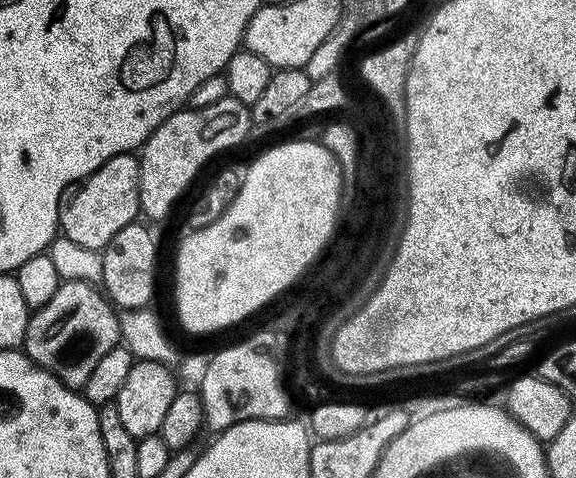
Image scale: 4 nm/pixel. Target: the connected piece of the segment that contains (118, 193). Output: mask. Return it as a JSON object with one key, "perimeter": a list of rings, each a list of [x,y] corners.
{"perimeter":[[[120,153],[107,159],[107,163],[100,165],[90,177],[86,177],[84,181],[80,182],[57,208],[57,223],[64,237],[71,239],[71,243],[79,243],[79,247],[101,251],[104,250],[107,243],[111,243],[111,239],[115,235],[119,235],[119,231],[123,231],[123,227],[134,224],[141,213],[139,203],[140,166],[140,160],[133,153]]]}

